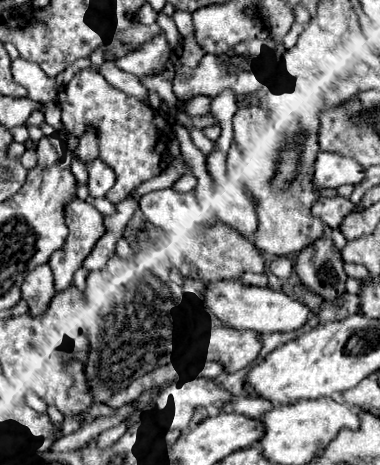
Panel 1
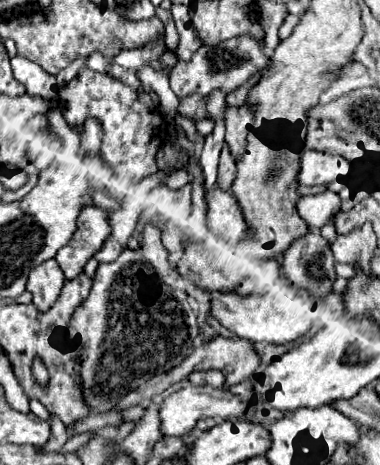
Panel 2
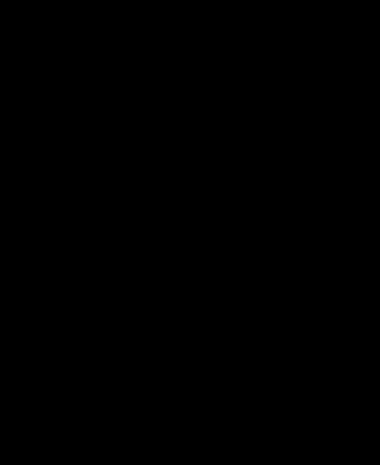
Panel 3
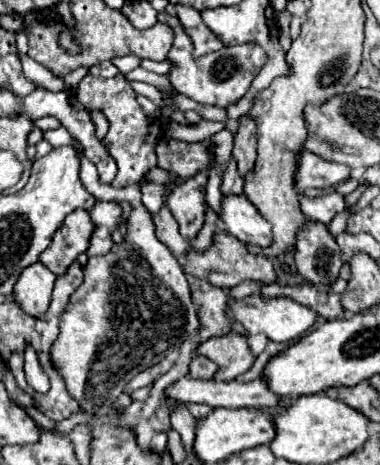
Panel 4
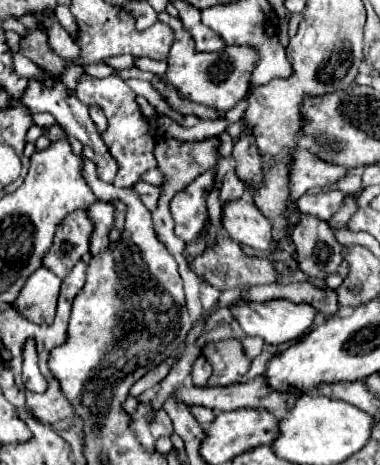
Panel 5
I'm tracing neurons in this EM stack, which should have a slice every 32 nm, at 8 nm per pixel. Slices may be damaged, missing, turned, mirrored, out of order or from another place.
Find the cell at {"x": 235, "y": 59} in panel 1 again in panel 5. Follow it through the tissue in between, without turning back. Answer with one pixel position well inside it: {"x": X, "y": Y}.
{"x": 220, "y": 80}

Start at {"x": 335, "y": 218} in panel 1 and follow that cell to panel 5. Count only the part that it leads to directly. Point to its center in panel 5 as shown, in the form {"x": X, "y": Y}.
{"x": 323, "y": 206}

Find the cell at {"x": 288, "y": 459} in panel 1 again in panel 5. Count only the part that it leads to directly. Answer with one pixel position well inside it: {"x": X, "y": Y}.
{"x": 320, "y": 431}

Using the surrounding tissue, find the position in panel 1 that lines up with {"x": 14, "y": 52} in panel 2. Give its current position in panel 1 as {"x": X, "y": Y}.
{"x": 14, "y": 55}

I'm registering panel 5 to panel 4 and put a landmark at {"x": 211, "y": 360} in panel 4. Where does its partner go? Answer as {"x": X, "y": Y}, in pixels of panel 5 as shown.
{"x": 208, "y": 363}

